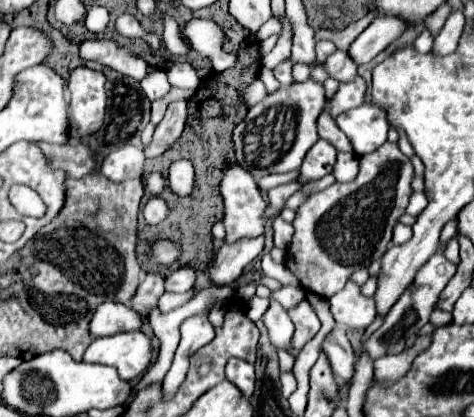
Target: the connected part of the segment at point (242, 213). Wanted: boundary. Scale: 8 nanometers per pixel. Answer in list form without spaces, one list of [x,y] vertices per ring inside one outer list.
[[[231,166],[221,180],[225,200],[225,242],[231,244],[245,236],[259,236],[265,228],[265,200],[253,176],[241,166]]]

